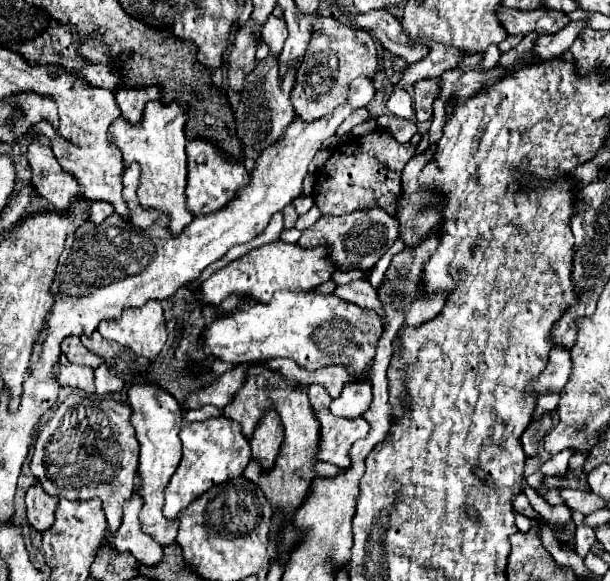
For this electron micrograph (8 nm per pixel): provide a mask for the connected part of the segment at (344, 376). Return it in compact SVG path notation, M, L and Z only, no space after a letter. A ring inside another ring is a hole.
M368 362L368 366L362 372L350 372L346 366L328 366L328 368L320 368L320 370L310 372L308 378L312 380L312 376L314 376L314 382L316 384L322 384L332 398L338 398L340 396L340 390L348 382L370 380L368 374L372 374L372 362Z

